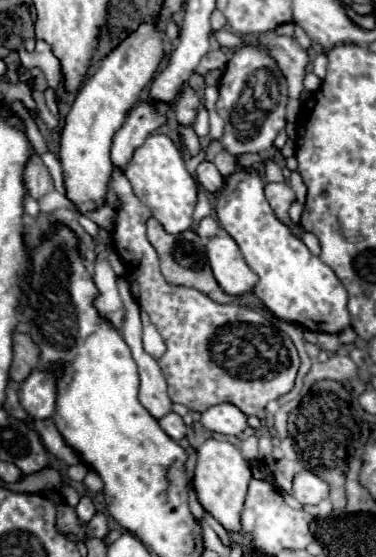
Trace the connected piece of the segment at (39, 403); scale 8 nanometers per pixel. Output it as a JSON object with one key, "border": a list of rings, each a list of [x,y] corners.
{"border":[[[35,370],[19,390],[19,402],[29,414],[29,420],[47,420],[55,412],[55,374]]]}

